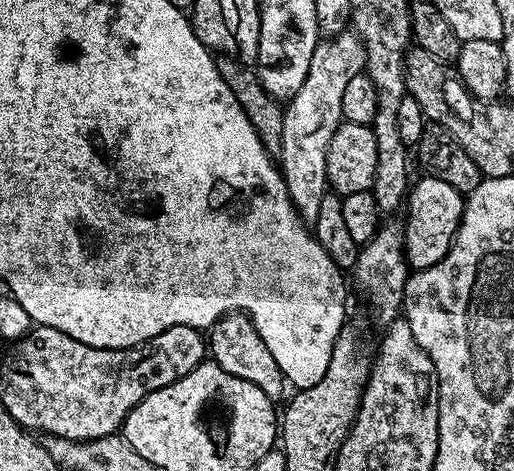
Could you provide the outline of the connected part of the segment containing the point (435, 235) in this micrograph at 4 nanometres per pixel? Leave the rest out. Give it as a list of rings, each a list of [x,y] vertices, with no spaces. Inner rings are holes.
[[[425,174],[423,178],[411,184],[406,196],[408,219],[403,220],[404,253],[412,271],[425,271],[446,257],[464,212],[465,196],[456,191],[454,185],[446,185],[446,181],[438,181],[430,174]]]

